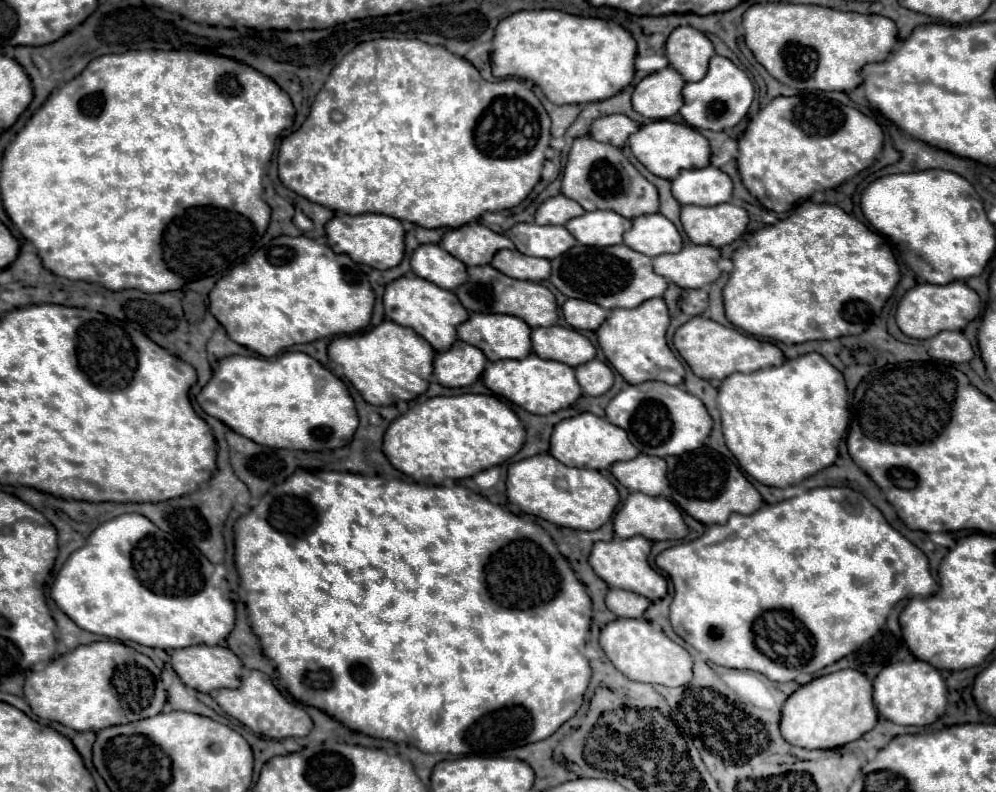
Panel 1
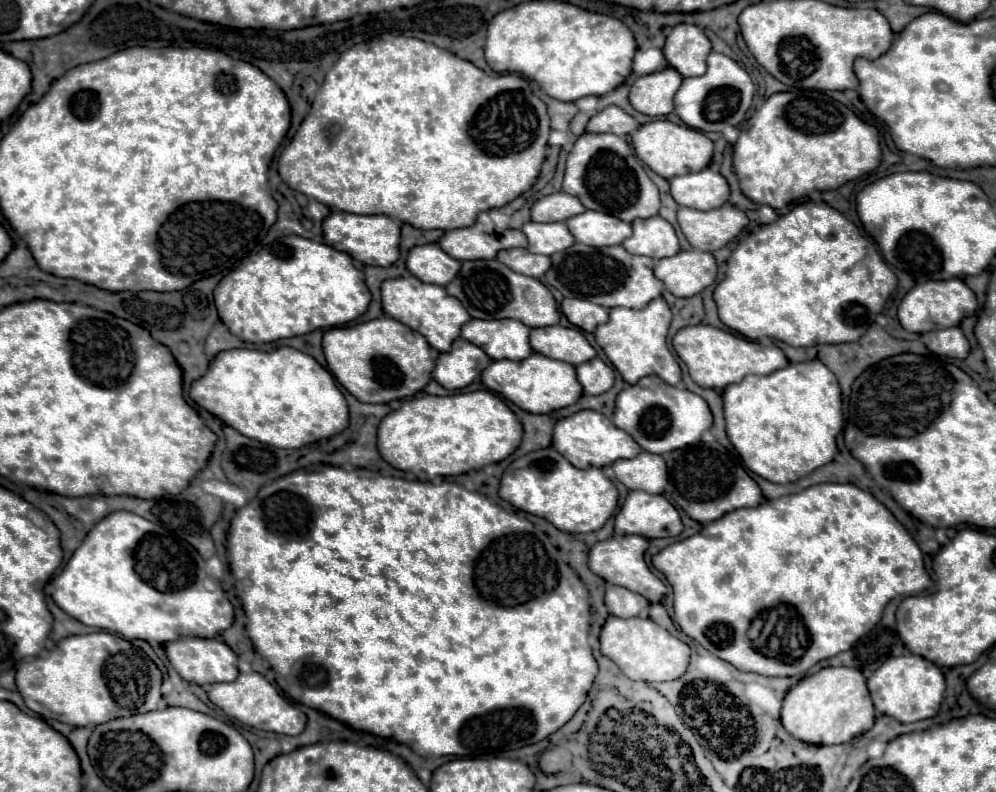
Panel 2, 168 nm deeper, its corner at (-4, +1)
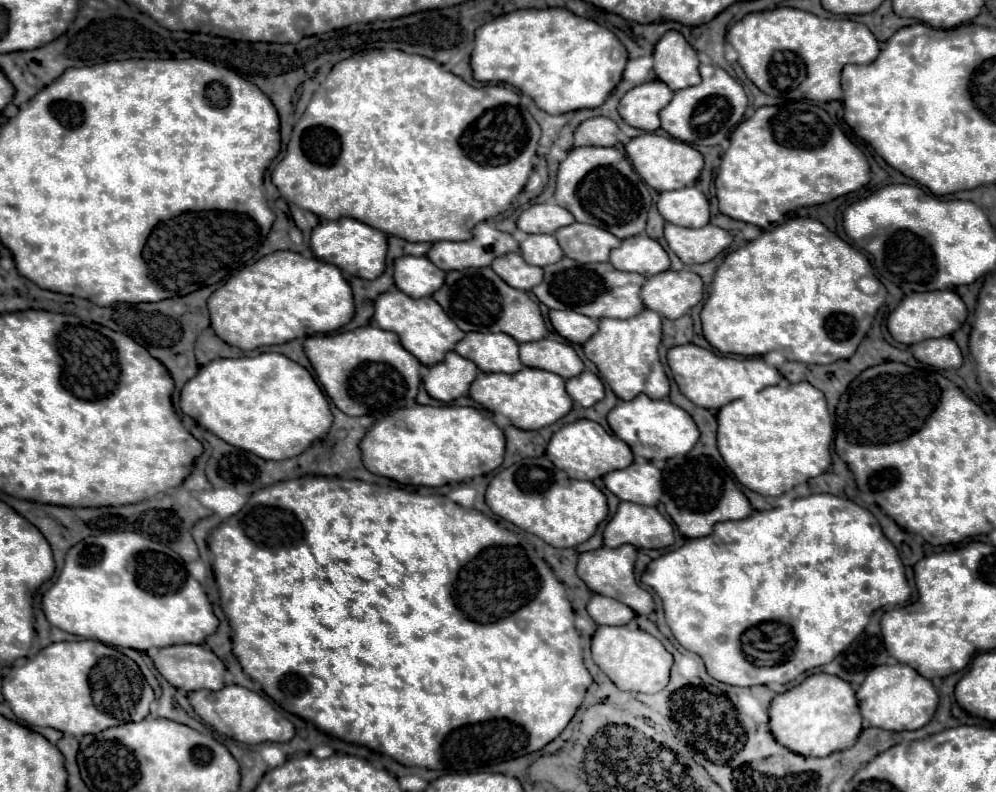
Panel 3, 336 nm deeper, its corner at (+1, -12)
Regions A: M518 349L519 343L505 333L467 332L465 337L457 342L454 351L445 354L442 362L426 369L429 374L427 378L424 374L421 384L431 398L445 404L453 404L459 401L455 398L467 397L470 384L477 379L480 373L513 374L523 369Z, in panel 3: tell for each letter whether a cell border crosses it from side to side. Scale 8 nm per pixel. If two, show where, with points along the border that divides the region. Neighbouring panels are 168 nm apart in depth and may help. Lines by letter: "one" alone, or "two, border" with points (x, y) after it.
A: two, border (454, 351), (466, 359), (470, 359), (480, 372)

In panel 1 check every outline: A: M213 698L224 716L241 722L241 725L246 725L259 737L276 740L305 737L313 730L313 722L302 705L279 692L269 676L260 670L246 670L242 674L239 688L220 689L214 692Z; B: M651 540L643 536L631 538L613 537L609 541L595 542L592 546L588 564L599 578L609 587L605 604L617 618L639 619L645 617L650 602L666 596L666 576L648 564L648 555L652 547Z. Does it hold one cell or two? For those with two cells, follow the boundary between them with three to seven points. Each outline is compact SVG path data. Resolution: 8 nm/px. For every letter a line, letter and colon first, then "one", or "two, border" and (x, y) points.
A: one
B: two, border (609, 588), (628, 589), (643, 595), (650, 601)

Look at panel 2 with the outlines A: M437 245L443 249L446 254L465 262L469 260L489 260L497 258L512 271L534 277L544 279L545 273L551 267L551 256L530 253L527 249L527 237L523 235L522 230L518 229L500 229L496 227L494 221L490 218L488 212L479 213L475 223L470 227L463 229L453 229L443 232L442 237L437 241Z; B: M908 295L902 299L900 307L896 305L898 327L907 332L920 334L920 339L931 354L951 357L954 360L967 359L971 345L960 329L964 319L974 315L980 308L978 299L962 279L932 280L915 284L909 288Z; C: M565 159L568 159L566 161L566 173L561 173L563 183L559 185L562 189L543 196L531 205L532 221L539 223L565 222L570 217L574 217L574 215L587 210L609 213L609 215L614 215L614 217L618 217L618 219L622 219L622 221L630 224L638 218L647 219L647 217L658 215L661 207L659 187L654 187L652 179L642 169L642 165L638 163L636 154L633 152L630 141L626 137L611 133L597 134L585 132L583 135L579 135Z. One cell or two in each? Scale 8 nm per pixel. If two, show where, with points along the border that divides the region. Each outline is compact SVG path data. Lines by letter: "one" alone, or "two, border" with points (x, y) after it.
A: two, border (526, 248), (506, 248), (501, 250), (496, 255), (497, 257)
B: two, border (959, 326), (932, 329), (920, 334)
C: two, border (561, 190), (575, 197), (586, 210)

